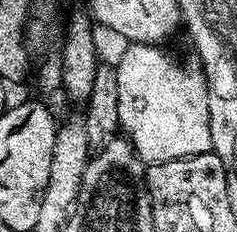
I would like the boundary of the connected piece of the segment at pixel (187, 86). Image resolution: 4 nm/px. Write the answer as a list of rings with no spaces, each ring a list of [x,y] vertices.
[[[129,43],[128,49],[120,56],[120,61],[115,61],[114,67],[117,72],[118,78],[118,118],[120,119],[119,127],[126,133],[127,139],[132,141],[134,150],[140,155],[141,160],[145,165],[151,166],[154,164],[161,164],[162,162],[170,162],[171,160],[177,160],[178,158],[186,158],[191,156],[193,158],[199,158],[203,152],[206,154],[212,152],[212,135],[210,134],[210,110],[208,109],[208,85],[204,83],[204,73],[199,63],[192,62],[183,68],[178,61],[172,56],[167,56],[163,52],[163,47],[154,44],[134,44]]]

